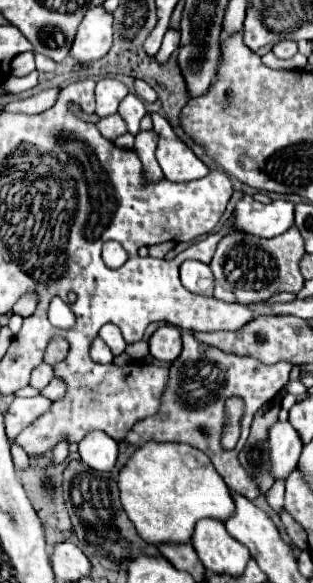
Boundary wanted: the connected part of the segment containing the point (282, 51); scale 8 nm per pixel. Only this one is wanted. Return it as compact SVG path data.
M281 41L273 47L273 53L279 57L279 59L291 59L295 53L297 53L297 43L295 41Z

